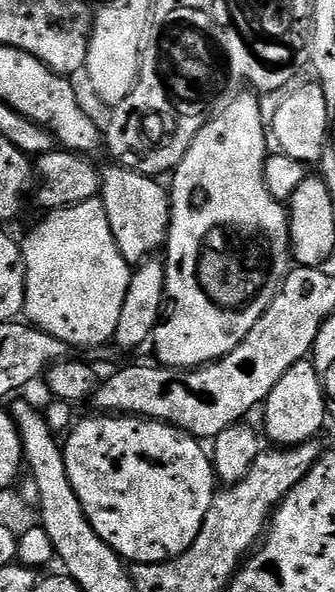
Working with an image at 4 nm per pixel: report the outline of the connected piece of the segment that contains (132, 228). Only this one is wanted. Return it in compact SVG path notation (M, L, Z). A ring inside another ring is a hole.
M111 167L103 169L99 199L122 258L126 258L128 265L136 266L155 257L156 251L167 245L168 224L172 220L170 192L165 185L163 188L159 184L159 179L143 176L129 168Z

